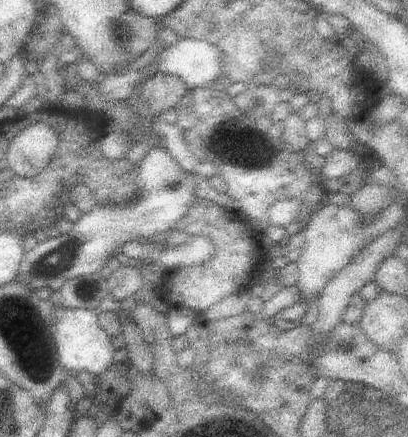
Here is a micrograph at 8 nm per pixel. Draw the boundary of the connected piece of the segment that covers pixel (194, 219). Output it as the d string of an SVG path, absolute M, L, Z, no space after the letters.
M196 197L188 212L170 230L174 228L211 238L214 247L220 249L220 255L214 255L208 263L202 263L198 267L180 267L166 273L160 283L170 289L170 295L174 296L176 302L181 302L187 309L194 311L196 316L204 314L210 306L231 294L245 289L256 274L256 265L264 265L267 261L267 252L262 247L264 239L255 228L245 222L242 213L228 212L213 201Z

